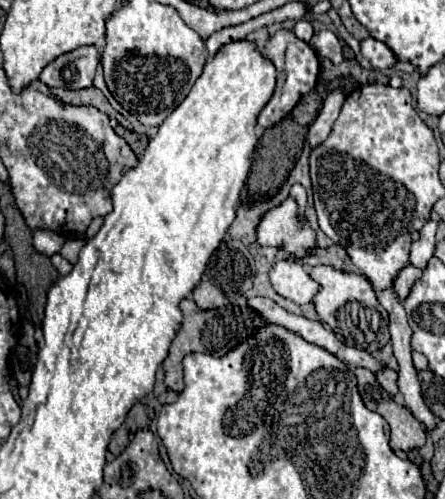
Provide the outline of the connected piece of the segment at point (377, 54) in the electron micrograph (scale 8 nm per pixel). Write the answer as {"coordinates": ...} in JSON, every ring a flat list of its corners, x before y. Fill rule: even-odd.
{"coordinates":[[375,38,363,40,361,52,371,62,373,68,393,68,397,64,397,56,393,54,393,50]]}

